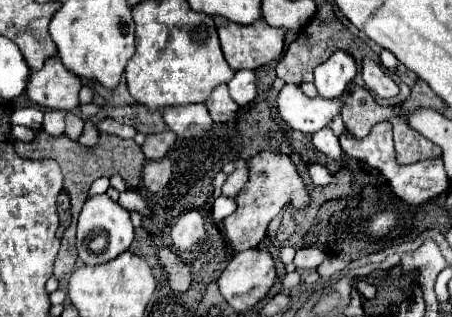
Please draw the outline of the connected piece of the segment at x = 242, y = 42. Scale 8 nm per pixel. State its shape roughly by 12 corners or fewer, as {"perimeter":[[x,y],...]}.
{"perimeter":[[214,17],[228,65],[258,69],[284,51],[284,29]]}

